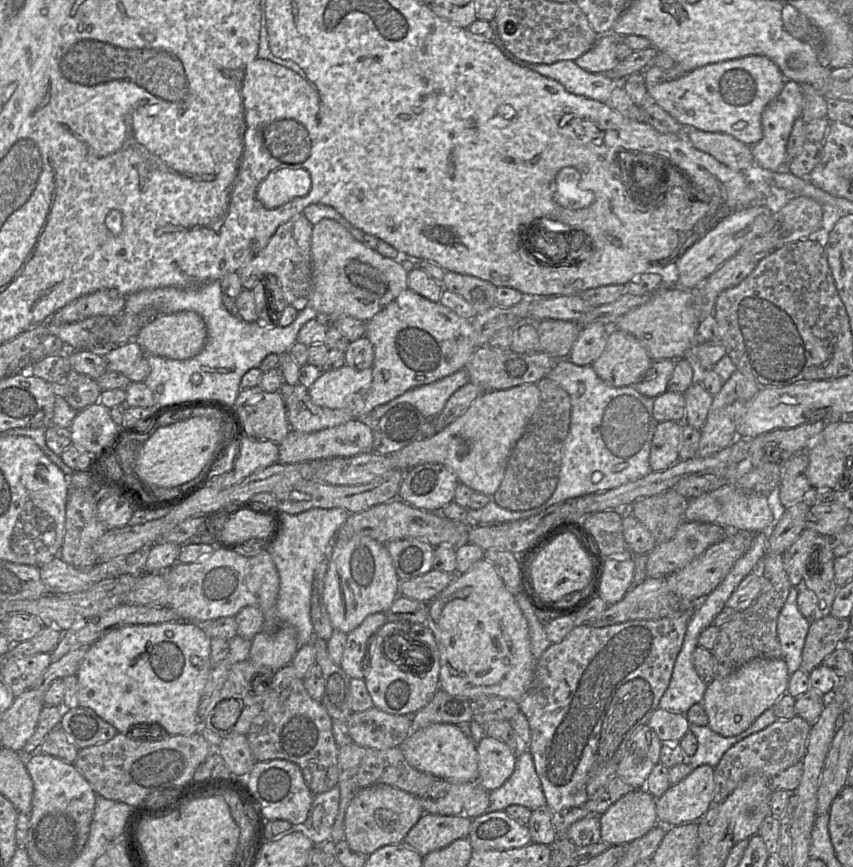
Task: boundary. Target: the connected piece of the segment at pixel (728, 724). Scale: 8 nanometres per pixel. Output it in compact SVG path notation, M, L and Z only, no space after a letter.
M752 659L730 675L714 678L706 688L702 705L708 716L708 727L723 737L745 731L766 709L787 693L788 668L784 659Z

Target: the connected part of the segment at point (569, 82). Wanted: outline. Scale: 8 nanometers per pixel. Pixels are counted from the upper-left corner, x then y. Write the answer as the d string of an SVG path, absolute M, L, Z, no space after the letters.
M495 21L489 23L494 33L492 42L506 58L521 67L556 80L570 93L609 104L613 89L617 84L622 83L614 81L604 73L588 72L579 67L574 60L561 60L552 64L535 64L520 60L504 46Z

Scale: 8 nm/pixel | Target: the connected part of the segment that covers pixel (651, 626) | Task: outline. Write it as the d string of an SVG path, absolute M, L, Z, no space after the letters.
M683 612L679 616L665 617L657 620L632 620L605 627L595 628L587 624L577 624L569 634L559 643L550 644L537 660L535 675L527 693L518 702L520 711L525 715L530 728L530 752L536 773L539 777L546 806L551 812L552 822L557 836L566 836L569 827L576 821L590 816L586 808L589 799L611 779L616 776L618 764L621 761L627 743L634 732L645 725L665 693L671 679L673 667L680 651L683 638L692 612Z

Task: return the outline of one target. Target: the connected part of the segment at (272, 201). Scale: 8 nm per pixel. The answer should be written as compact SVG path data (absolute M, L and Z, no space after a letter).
M278 169L272 171L259 185L257 198L264 207L272 209L309 191L311 179L304 169Z

